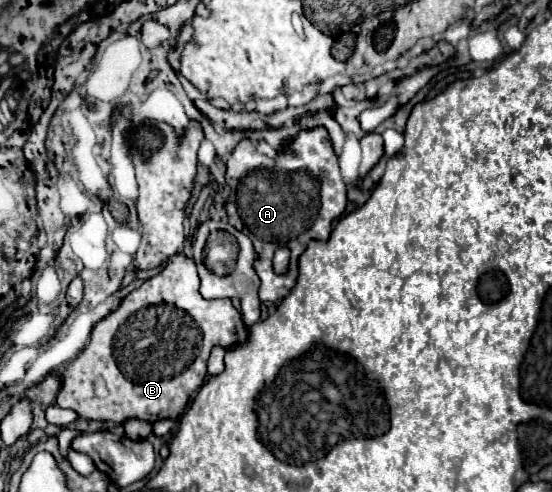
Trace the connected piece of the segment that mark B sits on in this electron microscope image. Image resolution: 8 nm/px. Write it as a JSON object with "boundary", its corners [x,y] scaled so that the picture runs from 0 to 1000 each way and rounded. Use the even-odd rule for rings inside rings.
{"boundary":[[[317,516],[310,528],[303,528],[299,545],[284,561],[263,569],[259,581],[230,598],[208,634],[168,659],[161,703],[114,756],[103,825],[139,837],[139,846],[150,854],[216,862],[234,850],[252,850],[274,862],[295,850],[321,854],[335,837],[346,801],[368,780],[375,764],[371,744],[386,703],[404,703],[411,711],[422,699],[447,695],[447,687],[451,671],[440,659],[433,630],[422,630],[418,610],[364,606],[353,533],[328,516]],[[179,768],[190,776],[190,785],[179,785]]]}

